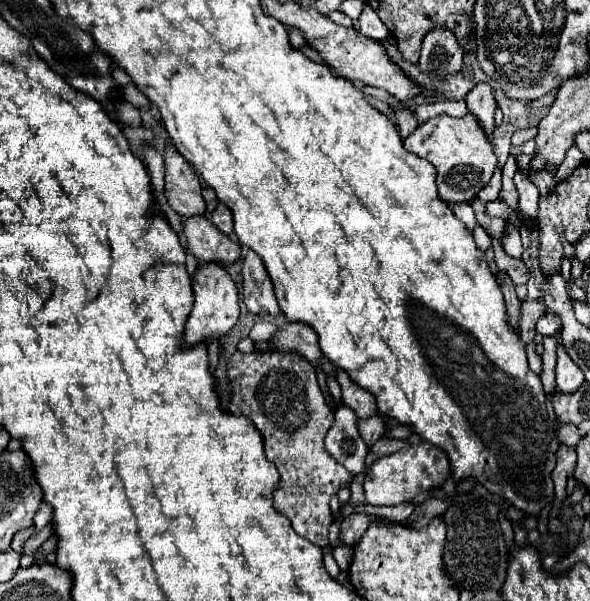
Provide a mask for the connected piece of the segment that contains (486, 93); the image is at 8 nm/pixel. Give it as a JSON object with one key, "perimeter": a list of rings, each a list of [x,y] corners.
{"perimeter":[[[479,82],[467,96],[465,96],[467,108],[471,110],[471,114],[481,122],[483,130],[487,130],[487,136],[491,138],[493,134],[493,116],[495,116],[495,94],[493,94],[493,86],[487,82]]]}

